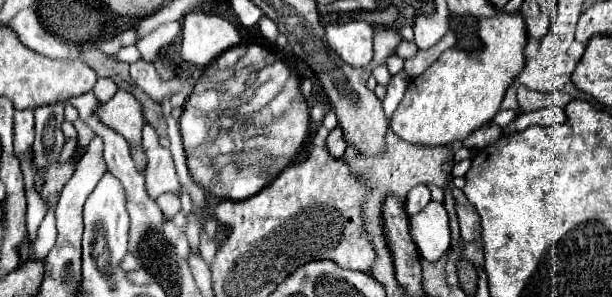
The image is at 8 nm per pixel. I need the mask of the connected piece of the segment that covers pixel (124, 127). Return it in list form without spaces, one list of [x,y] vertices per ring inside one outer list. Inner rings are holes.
[[[117,90],[117,94],[109,102],[99,104],[95,114],[101,122],[105,122],[105,126],[125,136],[125,140],[133,148],[131,156],[135,160],[135,166],[137,170],[141,170],[145,166],[145,152],[141,148],[141,128],[145,120],[135,96],[125,90]]]

